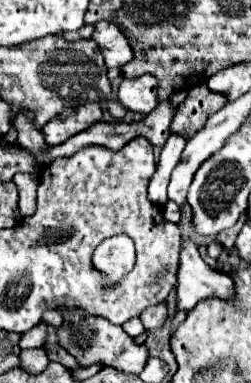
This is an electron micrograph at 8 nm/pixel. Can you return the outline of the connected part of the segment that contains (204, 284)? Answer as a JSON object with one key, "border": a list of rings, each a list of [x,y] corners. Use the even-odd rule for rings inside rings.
{"border":[[[184,239],[178,267],[176,309],[190,311],[200,299],[212,295],[224,299],[232,297],[232,279],[210,269],[198,253],[198,245],[192,239]]]}

